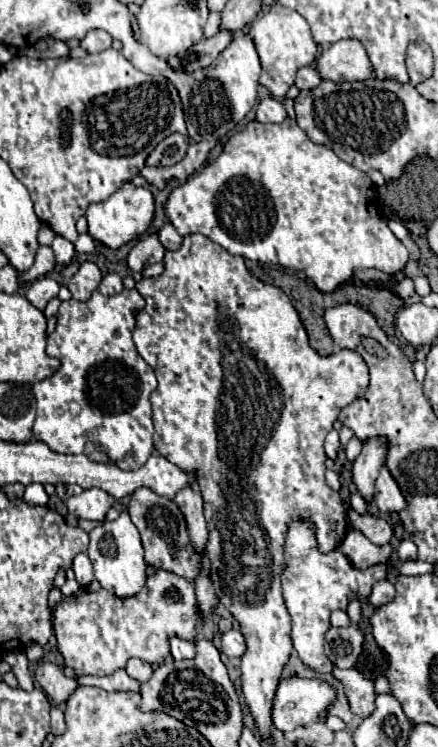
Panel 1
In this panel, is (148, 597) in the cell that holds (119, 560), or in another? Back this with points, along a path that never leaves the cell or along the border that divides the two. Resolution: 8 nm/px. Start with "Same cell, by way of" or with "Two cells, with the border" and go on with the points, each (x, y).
Two cells, with the border (95, 580), (112, 595), (126, 598), (133, 597), (144, 589), (149, 573)

